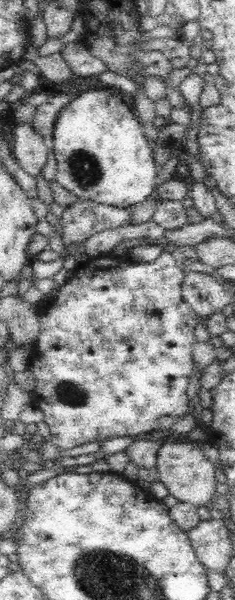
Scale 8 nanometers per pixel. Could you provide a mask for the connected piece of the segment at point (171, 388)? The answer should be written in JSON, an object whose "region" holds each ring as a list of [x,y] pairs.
{"region":[[[164,250],[156,261],[150,263],[124,263],[120,267],[113,267],[107,263],[95,264],[92,267],[80,269],[64,285],[61,285],[57,295],[49,304],[42,307],[39,314],[40,333],[38,341],[34,345],[36,355],[31,358],[29,369],[34,374],[36,387],[32,391],[32,405],[39,407],[44,414],[43,420],[50,429],[48,440],[56,444],[60,449],[72,449],[84,443],[92,441],[103,442],[111,437],[137,436],[156,432],[159,429],[158,418],[162,415],[170,415],[172,418],[182,417],[190,409],[190,401],[186,395],[190,377],[194,373],[193,347],[197,342],[194,338],[194,327],[201,321],[200,317],[182,297],[182,281],[187,271],[181,270],[176,263],[175,257]]]}

